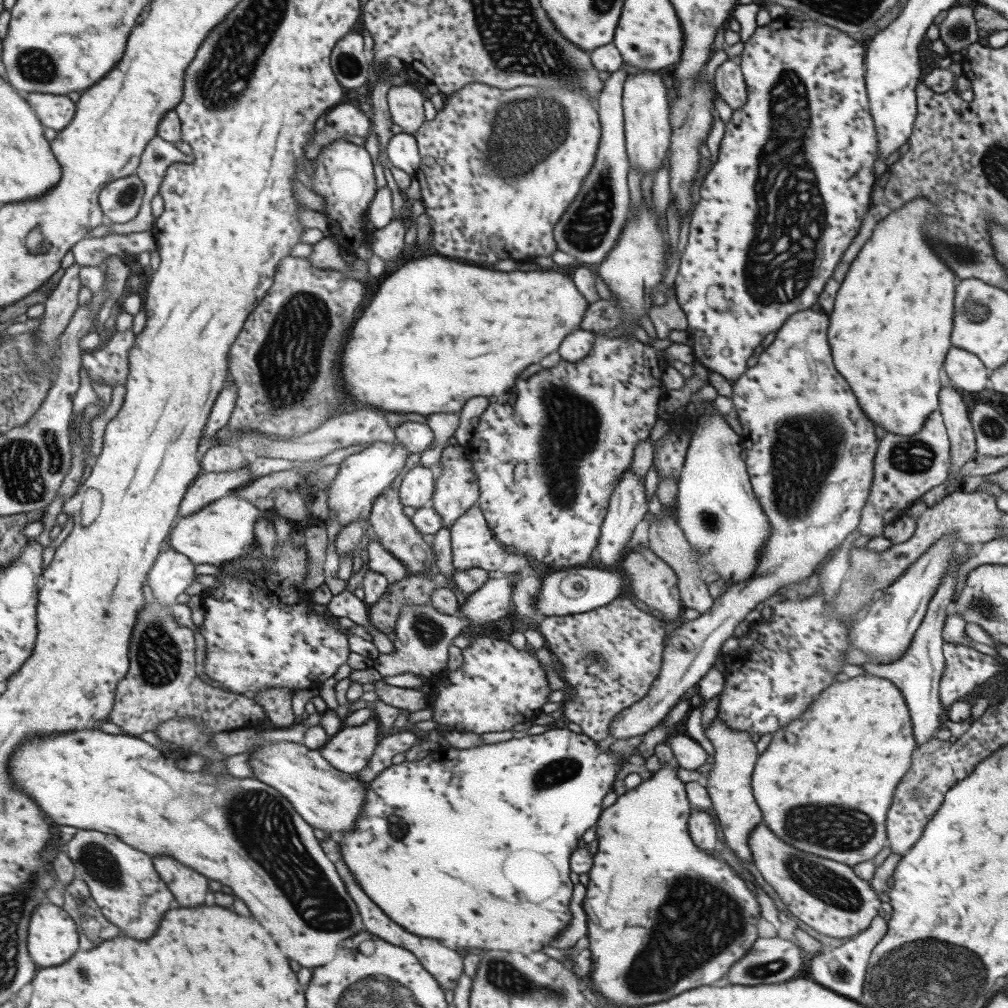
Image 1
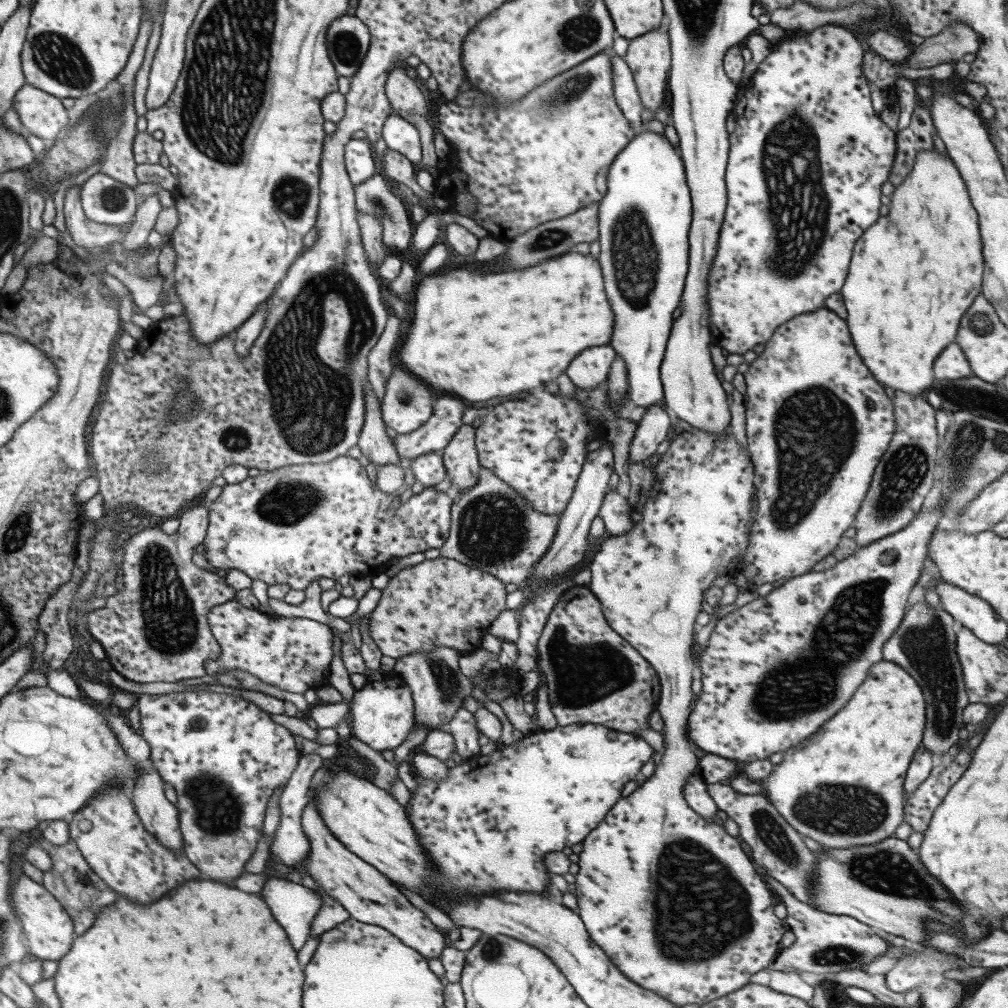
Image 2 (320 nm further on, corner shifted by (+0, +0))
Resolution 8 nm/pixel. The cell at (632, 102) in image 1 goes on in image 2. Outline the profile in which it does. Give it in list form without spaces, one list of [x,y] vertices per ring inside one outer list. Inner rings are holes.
[[[658,29],[642,34],[640,37],[632,38],[622,59],[627,63],[632,73],[635,90],[639,94],[639,104],[641,109],[647,109],[655,114],[658,108],[662,108],[666,79],[671,60],[670,42],[668,32]]]

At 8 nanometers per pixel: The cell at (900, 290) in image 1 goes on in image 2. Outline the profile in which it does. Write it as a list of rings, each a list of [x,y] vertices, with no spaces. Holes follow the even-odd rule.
[[[921,150],[915,155],[909,174],[894,186],[889,198],[887,215],[873,223],[875,228],[868,226],[854,242],[849,272],[839,293],[847,308],[845,322],[853,348],[873,378],[882,387],[925,397],[934,378],[929,370],[935,354],[938,356],[955,338],[963,312],[980,294],[983,260],[977,214],[953,161],[935,150]]]

